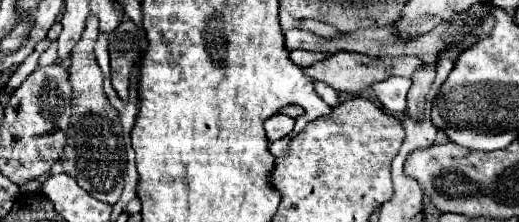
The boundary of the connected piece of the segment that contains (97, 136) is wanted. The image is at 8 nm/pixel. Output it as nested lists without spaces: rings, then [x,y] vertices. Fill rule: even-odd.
[[[95,16],[87,18],[87,28],[81,36],[81,40],[71,50],[71,84],[73,84],[73,96],[71,96],[71,126],[67,130],[67,146],[61,156],[63,172],[77,180],[77,184],[91,194],[93,198],[115,204],[123,190],[123,180],[127,174],[127,152],[123,142],[123,128],[119,112],[111,106],[105,90],[103,90],[103,74],[95,60],[93,46],[99,34],[99,22]]]

